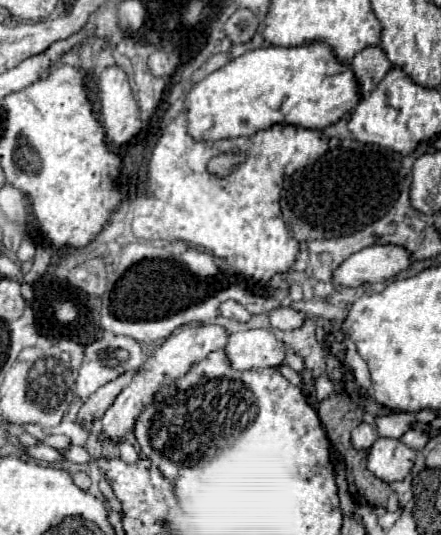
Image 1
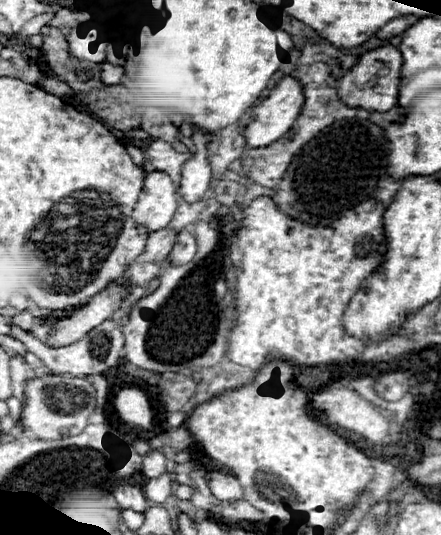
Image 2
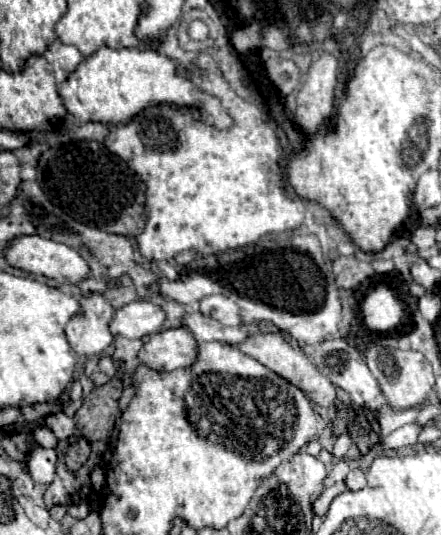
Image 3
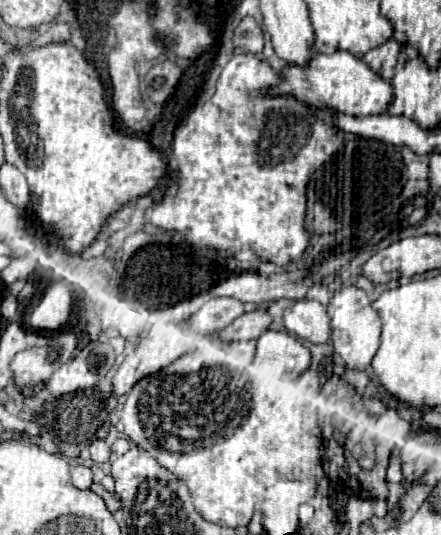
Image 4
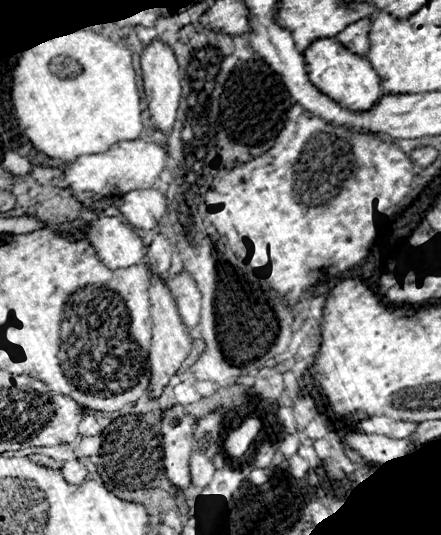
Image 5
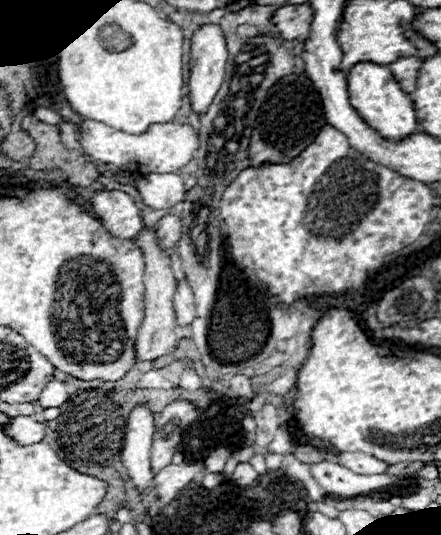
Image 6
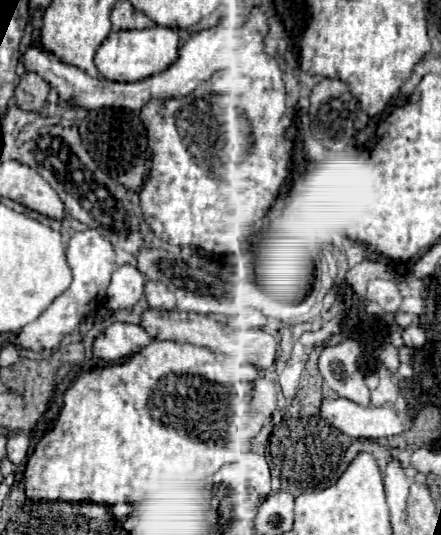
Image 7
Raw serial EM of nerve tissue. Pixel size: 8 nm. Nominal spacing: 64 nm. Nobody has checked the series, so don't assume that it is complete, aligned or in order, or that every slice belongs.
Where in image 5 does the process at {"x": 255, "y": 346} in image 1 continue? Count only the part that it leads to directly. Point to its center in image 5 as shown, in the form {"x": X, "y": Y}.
{"x": 117, "y": 247}

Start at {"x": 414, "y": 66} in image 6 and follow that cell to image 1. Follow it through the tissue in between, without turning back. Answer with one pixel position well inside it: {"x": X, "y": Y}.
{"x": 370, "y": 66}

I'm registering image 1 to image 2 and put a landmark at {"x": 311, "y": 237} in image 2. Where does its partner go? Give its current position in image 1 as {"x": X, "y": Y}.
{"x": 276, "y": 191}

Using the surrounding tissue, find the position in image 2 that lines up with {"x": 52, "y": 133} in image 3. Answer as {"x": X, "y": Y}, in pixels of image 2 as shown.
{"x": 400, "y": 147}

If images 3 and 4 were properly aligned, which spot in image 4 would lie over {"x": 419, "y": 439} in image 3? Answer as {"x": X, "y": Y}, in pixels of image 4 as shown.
{"x": 17, "y": 437}

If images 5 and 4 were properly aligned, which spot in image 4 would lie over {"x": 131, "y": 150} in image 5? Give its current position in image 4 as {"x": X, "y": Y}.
{"x": 366, "y": 308}

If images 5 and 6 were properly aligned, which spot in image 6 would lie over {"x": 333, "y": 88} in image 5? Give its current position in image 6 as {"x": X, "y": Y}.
{"x": 371, "y": 118}

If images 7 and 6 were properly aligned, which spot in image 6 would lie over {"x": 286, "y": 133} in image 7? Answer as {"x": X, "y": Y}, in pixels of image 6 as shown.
{"x": 366, "y": 268}

